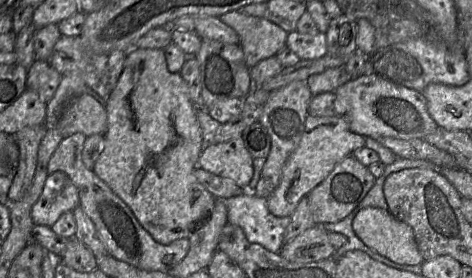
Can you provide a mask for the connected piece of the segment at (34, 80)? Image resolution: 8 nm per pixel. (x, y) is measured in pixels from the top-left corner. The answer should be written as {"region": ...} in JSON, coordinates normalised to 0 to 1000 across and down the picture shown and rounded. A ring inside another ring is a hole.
{"region":[[[74,216],[57,248],[57,320],[76,327],[97,371],[114,345],[129,284],[131,266],[95,219]]]}

